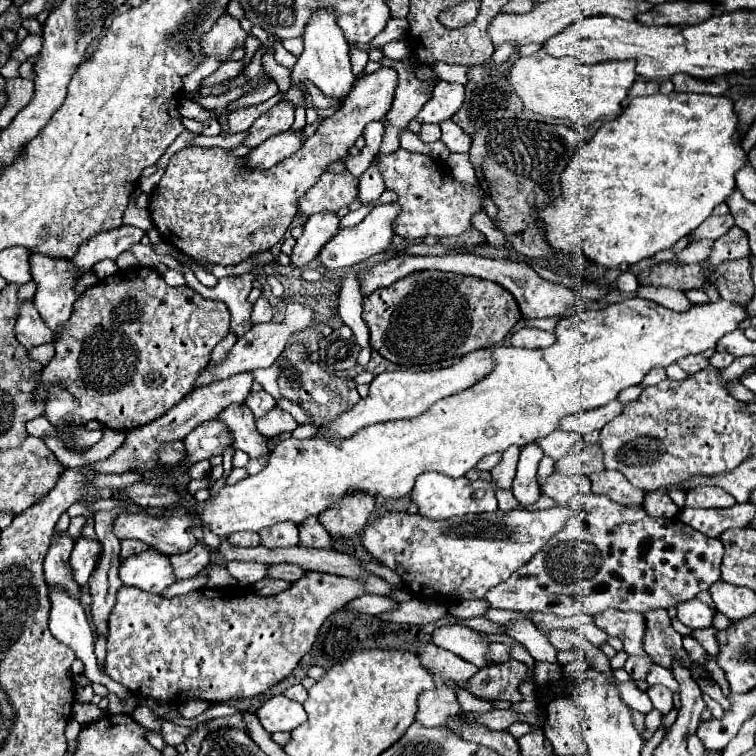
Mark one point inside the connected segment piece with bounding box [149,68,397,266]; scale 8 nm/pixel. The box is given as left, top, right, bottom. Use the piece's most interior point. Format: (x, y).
(210, 207)

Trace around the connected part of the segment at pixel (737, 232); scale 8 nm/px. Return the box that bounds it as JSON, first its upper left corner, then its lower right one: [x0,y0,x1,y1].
[705,226,749,274]

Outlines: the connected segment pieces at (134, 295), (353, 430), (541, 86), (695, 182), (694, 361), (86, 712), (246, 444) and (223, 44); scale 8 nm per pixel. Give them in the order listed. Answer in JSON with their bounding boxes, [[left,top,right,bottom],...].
[[33,268,229,430],[319,348,495,446],[507,48,635,126],[535,92,747,268],[679,356,709,374],[72,702,105,725],[219,404,271,458],[201,14,247,62]]

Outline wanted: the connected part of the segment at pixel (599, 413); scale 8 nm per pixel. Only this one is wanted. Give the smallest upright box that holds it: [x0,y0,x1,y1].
[559,400,623,434]

